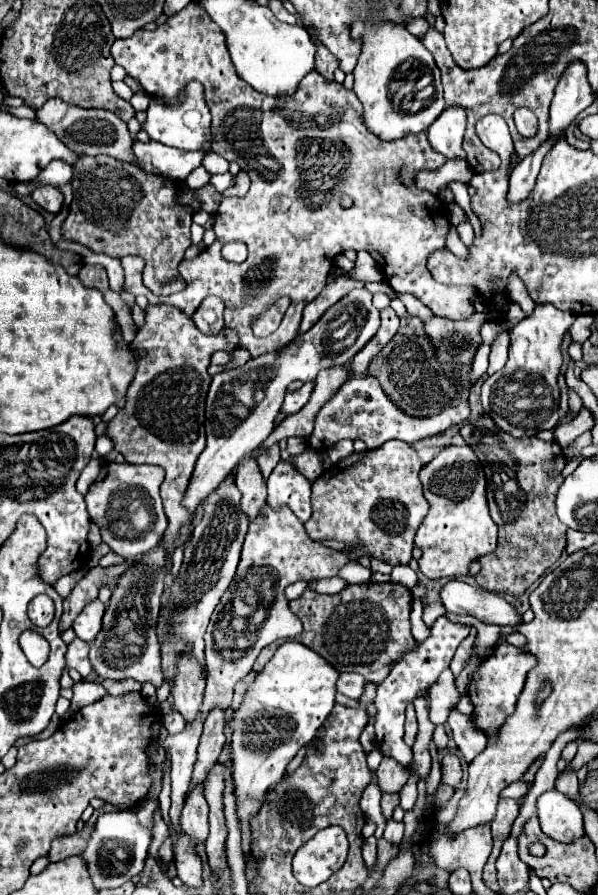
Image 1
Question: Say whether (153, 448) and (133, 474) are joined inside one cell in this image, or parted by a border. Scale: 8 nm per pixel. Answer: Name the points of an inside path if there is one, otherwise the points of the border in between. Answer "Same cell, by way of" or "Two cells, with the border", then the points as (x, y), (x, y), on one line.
Two cells, with the border (126, 462), (130, 464), (151, 464), (165, 470), (164, 482), (160, 486), (160, 496), (162, 497), (164, 512), (168, 519), (168, 527), (164, 536)

